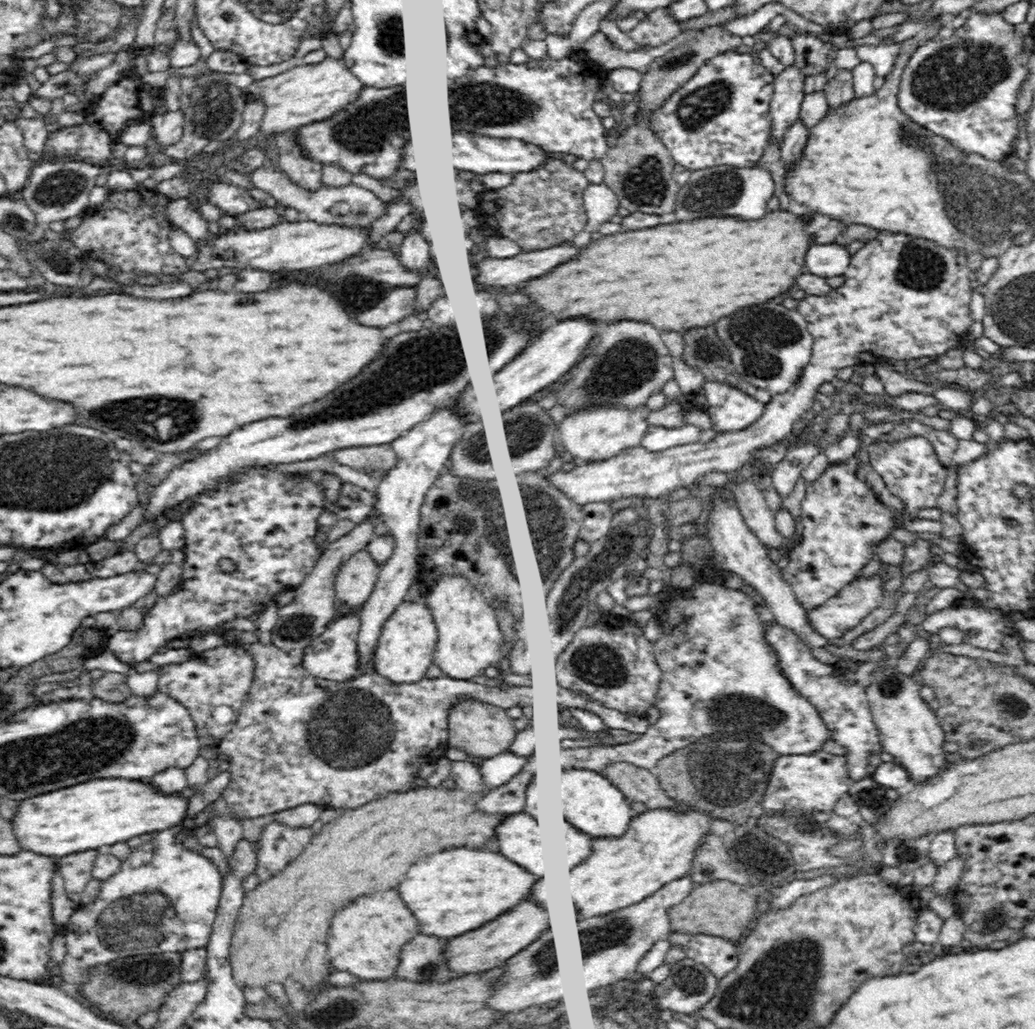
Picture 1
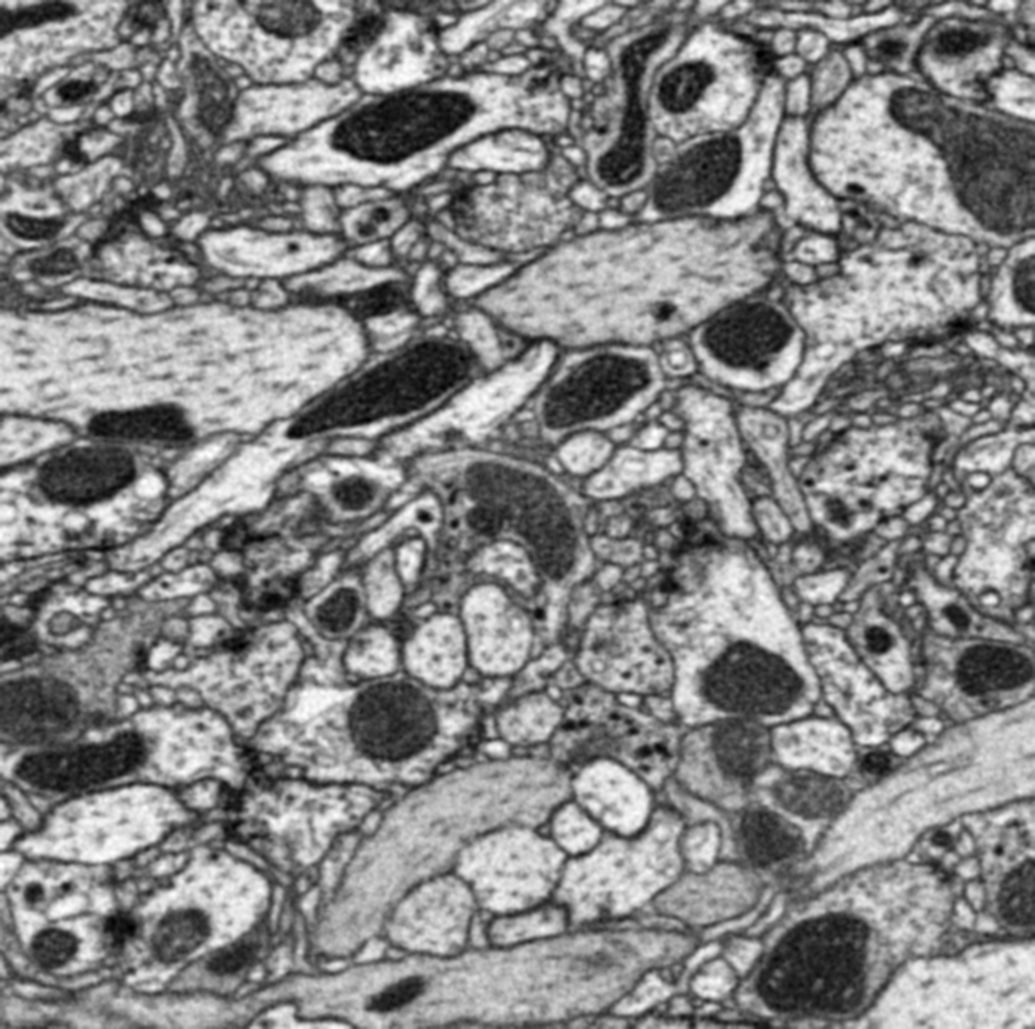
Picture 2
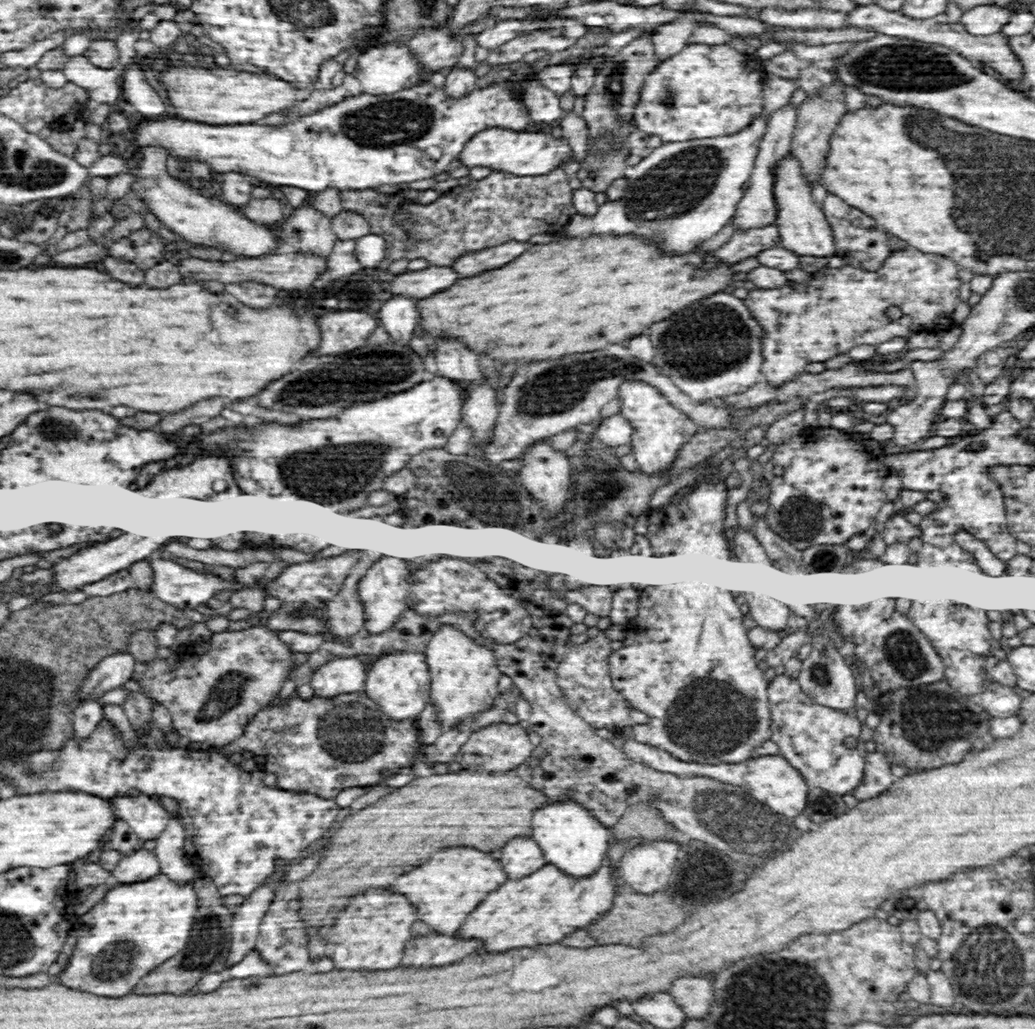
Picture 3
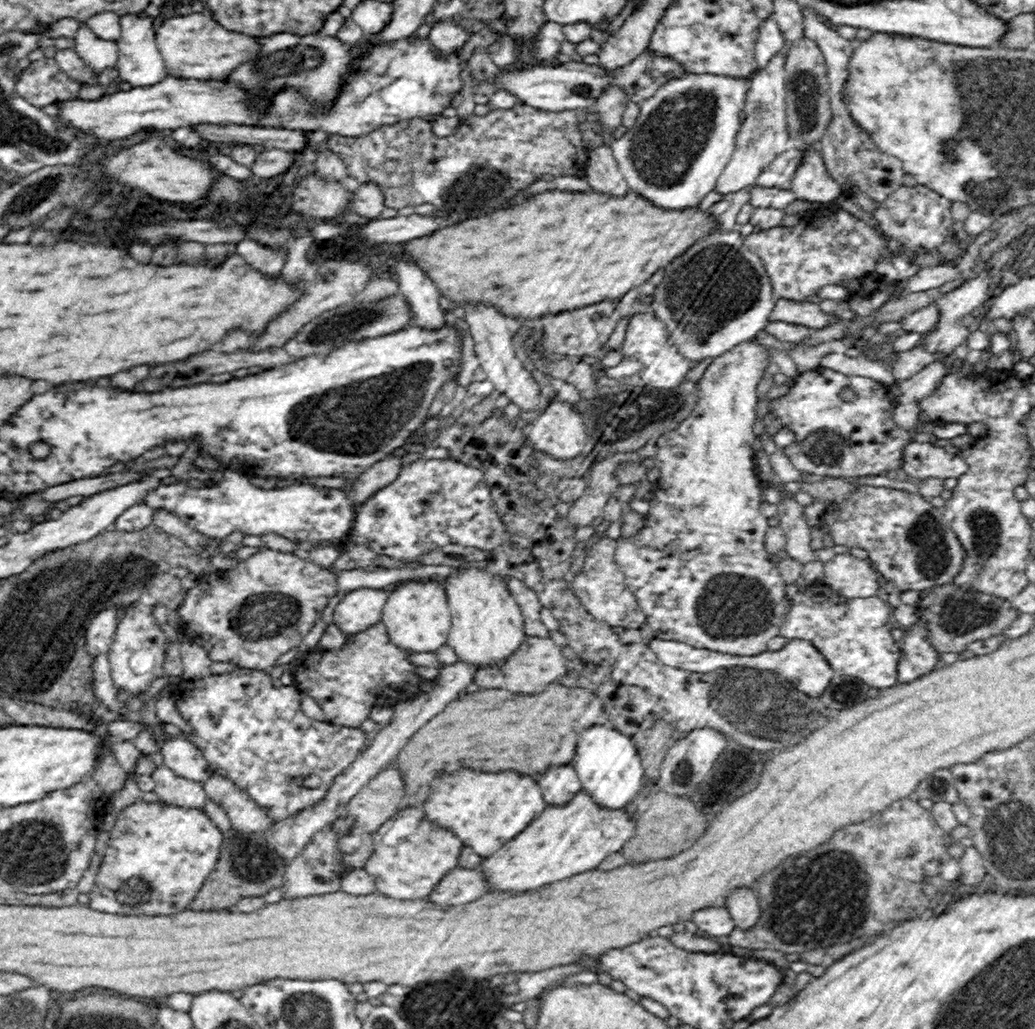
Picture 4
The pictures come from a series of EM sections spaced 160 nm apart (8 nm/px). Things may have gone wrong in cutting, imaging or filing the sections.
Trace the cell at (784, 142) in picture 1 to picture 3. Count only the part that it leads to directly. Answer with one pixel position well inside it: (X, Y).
(804, 230)

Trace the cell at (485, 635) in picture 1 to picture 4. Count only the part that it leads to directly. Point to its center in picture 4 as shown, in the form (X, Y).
(487, 627)

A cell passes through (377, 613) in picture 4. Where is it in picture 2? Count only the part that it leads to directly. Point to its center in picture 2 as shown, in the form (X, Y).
(373, 653)

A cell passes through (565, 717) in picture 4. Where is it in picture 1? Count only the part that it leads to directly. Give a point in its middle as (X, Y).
(282, 928)

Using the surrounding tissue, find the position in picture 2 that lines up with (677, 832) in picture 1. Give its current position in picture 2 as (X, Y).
(696, 815)

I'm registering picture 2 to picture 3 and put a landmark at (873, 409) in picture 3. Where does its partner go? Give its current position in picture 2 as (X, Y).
(900, 404)

